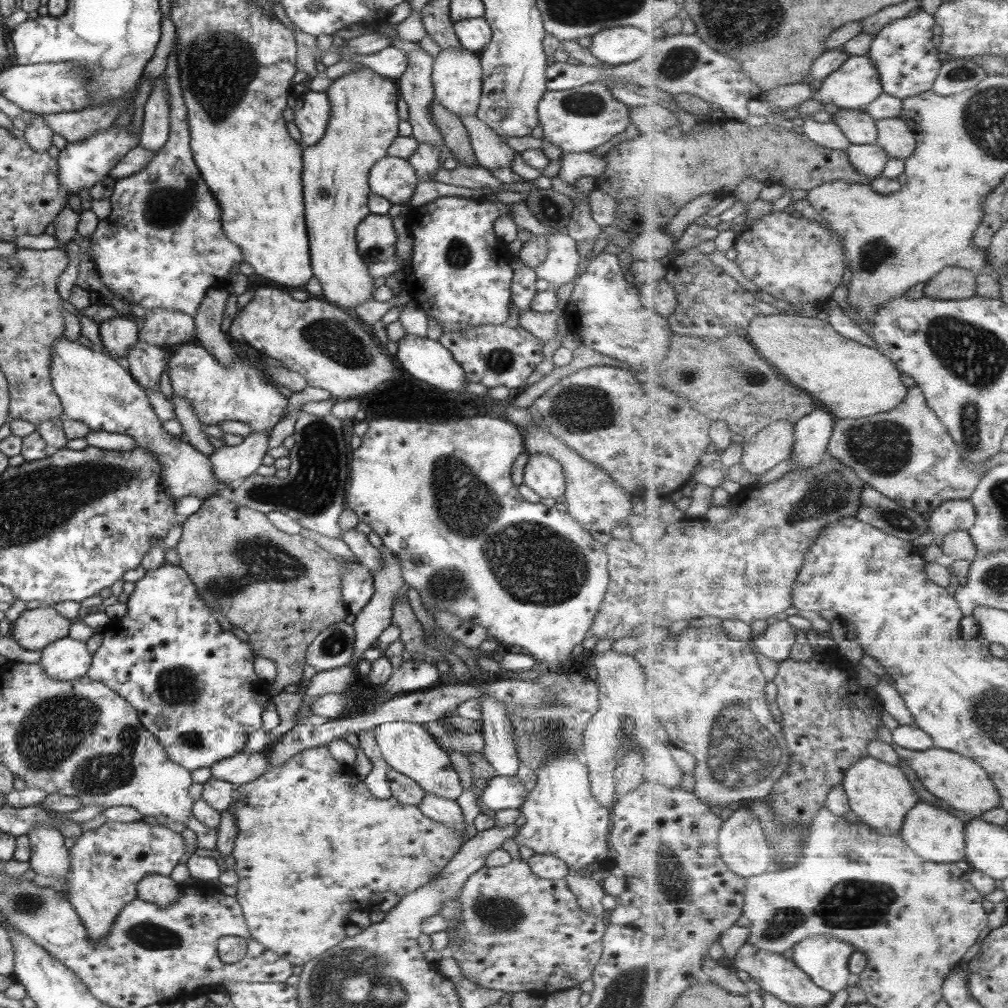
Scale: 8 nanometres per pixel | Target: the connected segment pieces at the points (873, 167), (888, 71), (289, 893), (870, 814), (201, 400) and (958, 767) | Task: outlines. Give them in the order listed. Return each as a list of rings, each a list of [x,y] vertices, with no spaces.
[[[852,143],[846,151],[857,170],[869,180],[875,180],[883,175],[886,164],[890,159],[890,156],[879,144]]]
[[[921,8],[916,15],[890,22],[875,35],[868,55],[881,74],[885,93],[905,99],[933,90],[943,66],[940,52],[931,40],[936,24],[934,15]]]
[[[314,746],[306,748],[295,756],[289,757],[283,764],[273,768],[267,768],[255,780],[235,786],[233,789],[232,804],[229,810],[236,818],[237,834],[234,840],[233,850],[230,852],[235,860],[235,874],[238,876],[234,898],[239,904],[249,936],[261,944],[266,950],[277,954],[292,967],[309,963],[309,960],[324,954],[329,948],[336,946],[345,939],[345,928],[351,925],[347,920],[347,914],[351,910],[368,912],[369,901],[373,895],[380,891],[389,891],[393,895],[402,898],[404,895],[414,892],[424,886],[436,872],[439,872],[461,848],[462,840],[453,827],[431,820],[423,816],[415,805],[400,803],[393,797],[386,799],[375,798],[363,781],[355,778],[354,771],[342,763],[338,763],[327,750],[327,746]]]
[[[871,755],[853,764],[846,772],[842,785],[850,800],[852,816],[881,834],[899,835],[908,812],[920,801],[904,769]]]
[[[185,343],[171,355],[167,370],[172,390],[191,404],[201,426],[219,425],[229,420],[247,424],[251,434],[271,432],[274,424],[287,413],[288,398],[275,389],[248,355],[236,355],[236,360],[228,368],[223,368],[201,345]]]
[[[894,741],[889,745],[899,753],[900,758],[904,758],[915,769],[929,792],[937,795],[953,808],[982,816],[989,809],[1001,807],[1001,795],[992,777],[972,757],[937,746],[924,751],[912,751],[899,746]]]

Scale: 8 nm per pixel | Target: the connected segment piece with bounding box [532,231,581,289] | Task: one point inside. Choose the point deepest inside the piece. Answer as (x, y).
(559, 267)

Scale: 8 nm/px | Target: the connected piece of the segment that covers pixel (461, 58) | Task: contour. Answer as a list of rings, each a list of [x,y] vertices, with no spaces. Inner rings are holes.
[[[453,47],[441,49],[433,59],[430,79],[435,102],[456,114],[458,118],[461,115],[473,115],[480,99],[481,76],[478,53]]]

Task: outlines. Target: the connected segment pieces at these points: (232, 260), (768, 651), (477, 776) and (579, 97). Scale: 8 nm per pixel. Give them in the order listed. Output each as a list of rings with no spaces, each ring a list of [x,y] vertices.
[[[176,44],[172,45],[163,74],[166,76],[166,91],[170,106],[167,140],[154,152],[145,168],[136,174],[116,179],[109,202],[110,214],[99,220],[86,248],[86,258],[92,262],[100,283],[110,296],[119,296],[126,304],[139,304],[147,312],[154,309],[178,310],[193,318],[199,303],[210,288],[230,279],[231,266],[244,262],[241,250],[226,239],[219,217],[220,209],[210,190],[205,186],[192,159],[188,145],[189,129],[185,105],[178,87]]]
[[[773,620],[765,632],[757,637],[754,641],[761,654],[767,658],[782,661],[789,659],[791,648],[795,646],[795,634],[797,629],[788,621]]]
[[[469,751],[463,755],[467,755],[467,761],[470,764],[470,788],[472,788],[475,803],[477,807],[479,807],[479,811],[490,817],[493,821],[493,825],[497,826],[499,824],[497,824],[497,820],[495,818],[496,811],[487,808],[487,806],[485,806],[480,800],[483,789],[487,786],[488,780],[495,776],[495,771],[491,768],[489,762],[485,760],[485,757],[481,754],[481,752]]]
[[[601,82],[587,83],[567,90],[546,90],[538,100],[536,111],[542,138],[548,140],[551,146],[559,148],[562,154],[589,152],[615,134],[623,130],[630,131],[628,107],[613,98],[609,88]]]

